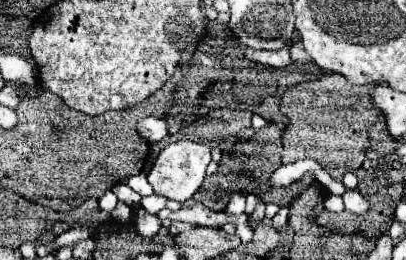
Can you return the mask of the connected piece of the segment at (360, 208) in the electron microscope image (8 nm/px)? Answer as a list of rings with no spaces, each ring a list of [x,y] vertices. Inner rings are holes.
[[[347,191],[343,195],[343,203],[345,203],[345,209],[355,213],[355,215],[365,215],[367,209],[369,209],[369,203],[363,199],[363,195],[359,191]]]

